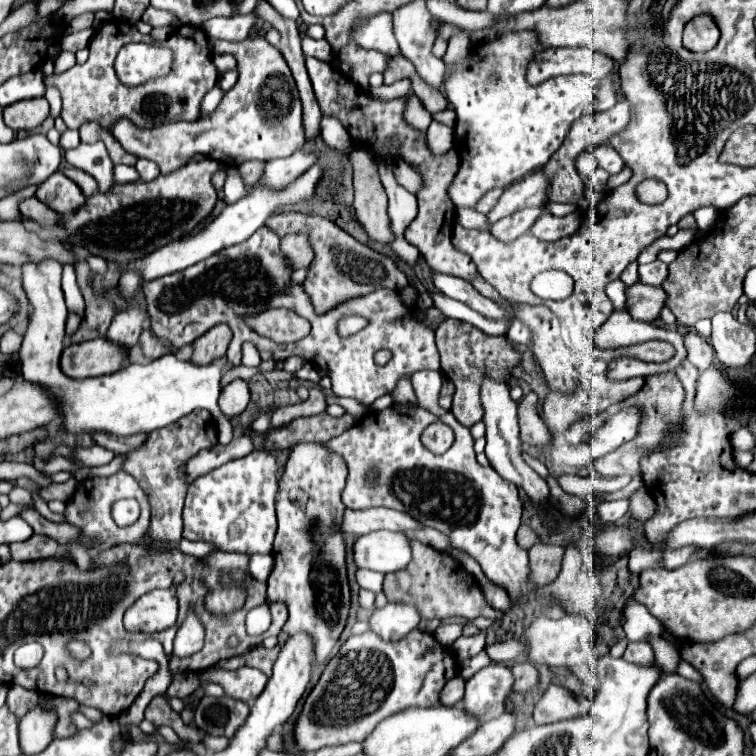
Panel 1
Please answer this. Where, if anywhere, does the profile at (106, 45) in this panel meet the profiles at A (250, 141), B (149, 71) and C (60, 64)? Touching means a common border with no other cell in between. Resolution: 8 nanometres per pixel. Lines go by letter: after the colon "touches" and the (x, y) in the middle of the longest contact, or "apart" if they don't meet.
A: touches (151, 126)
B: touches (147, 80)
C: touches (65, 70)

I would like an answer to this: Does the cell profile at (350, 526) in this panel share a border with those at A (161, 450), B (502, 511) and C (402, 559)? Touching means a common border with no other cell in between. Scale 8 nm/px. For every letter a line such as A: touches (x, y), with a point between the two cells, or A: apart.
A: apart
B: touches (390, 508)
C: touches (381, 529)

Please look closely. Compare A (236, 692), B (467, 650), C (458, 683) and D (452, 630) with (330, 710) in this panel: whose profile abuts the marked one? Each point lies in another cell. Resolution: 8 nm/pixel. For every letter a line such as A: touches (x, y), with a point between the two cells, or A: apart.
A: apart
B: touches (453, 655)
C: touches (443, 686)
D: touches (440, 641)

